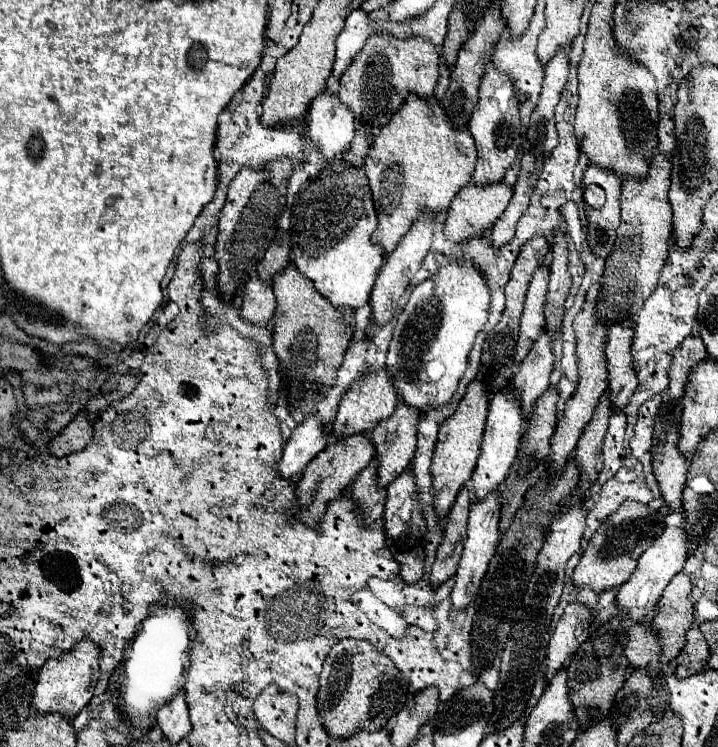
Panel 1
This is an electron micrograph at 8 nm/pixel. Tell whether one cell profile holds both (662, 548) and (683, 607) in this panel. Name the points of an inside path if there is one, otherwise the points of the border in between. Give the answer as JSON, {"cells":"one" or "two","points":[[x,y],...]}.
{"cells":"two","points":[[651,616],[656,611],[659,598],[663,595],[669,582],[679,572],[683,571]]}

